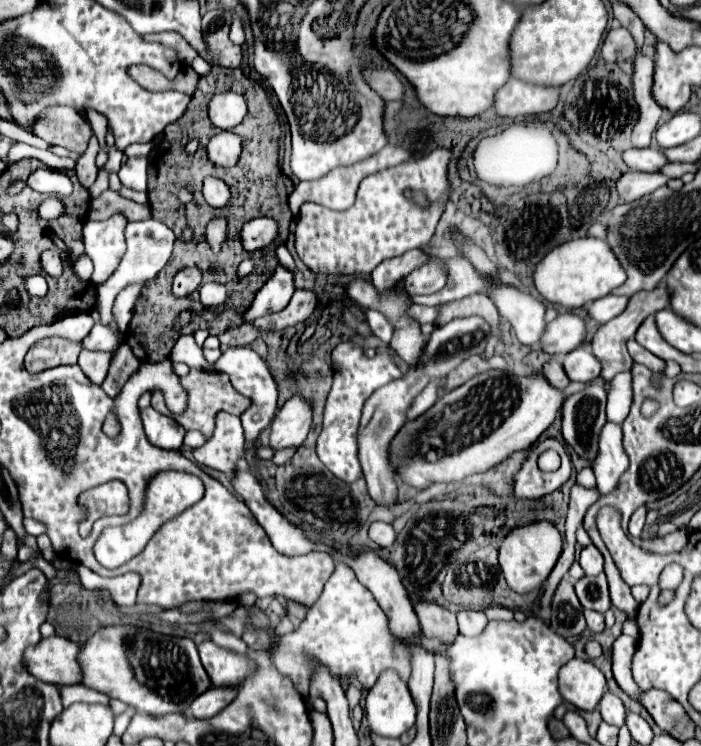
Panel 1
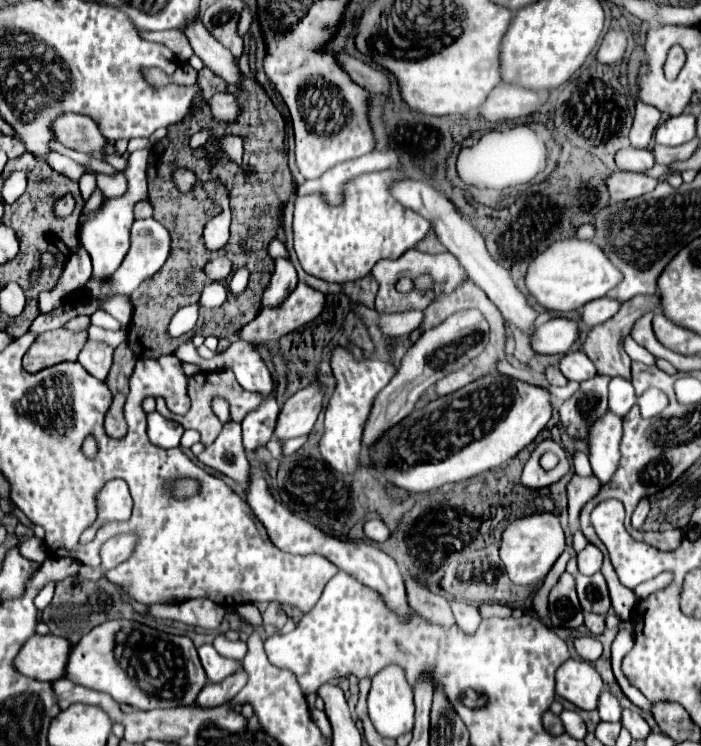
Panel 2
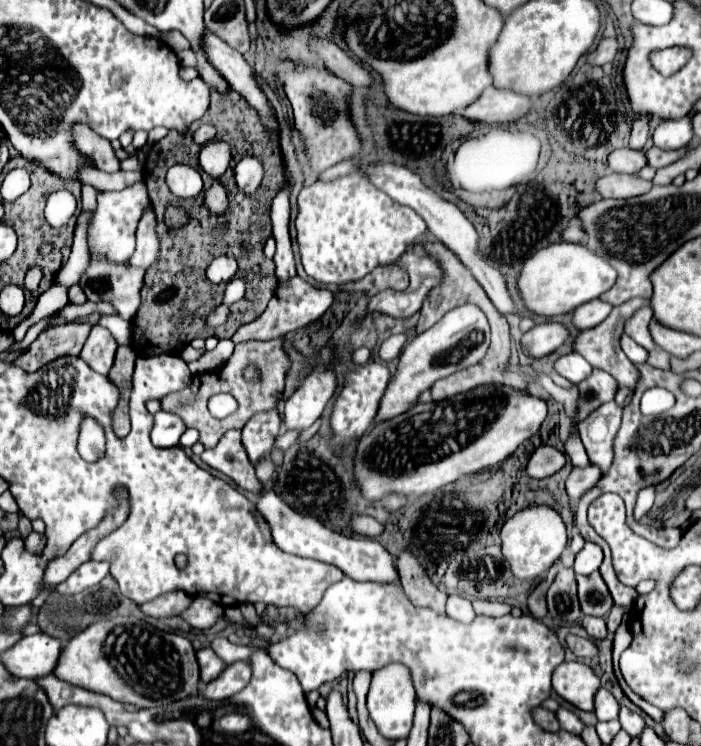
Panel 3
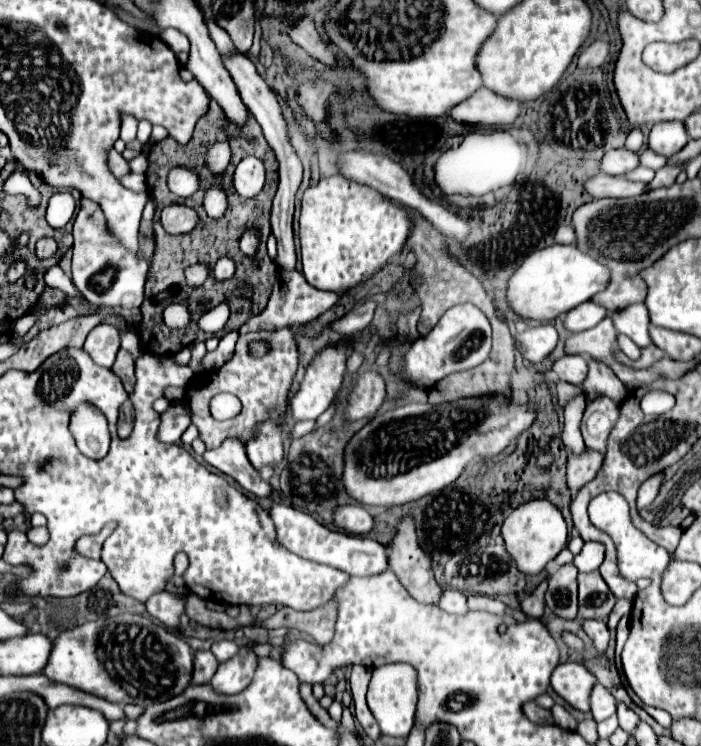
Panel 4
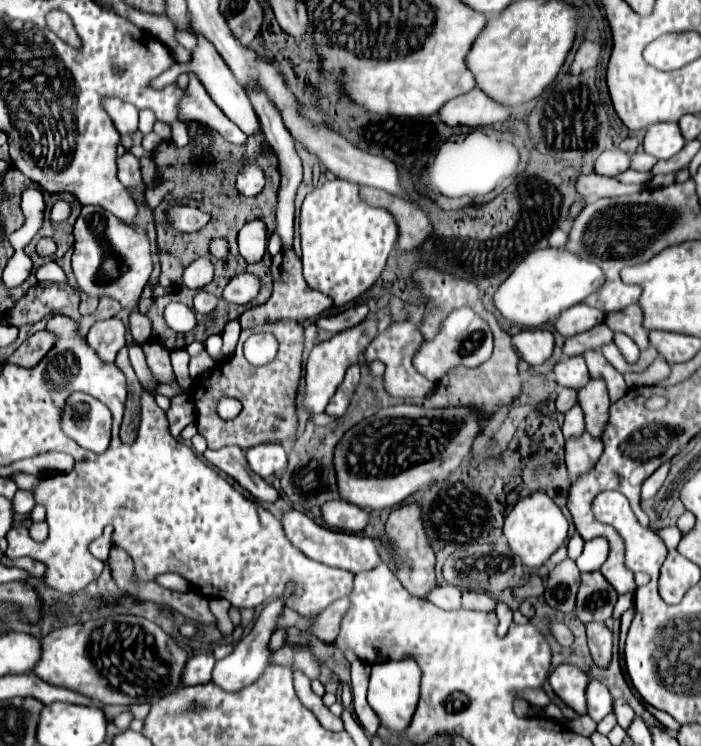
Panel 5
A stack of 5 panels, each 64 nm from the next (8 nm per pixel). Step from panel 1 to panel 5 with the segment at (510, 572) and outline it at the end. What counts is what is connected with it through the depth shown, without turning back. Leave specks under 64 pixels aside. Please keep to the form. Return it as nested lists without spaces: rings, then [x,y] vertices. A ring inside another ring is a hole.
[[[532,492],[524,496],[506,516],[504,536],[508,538],[512,552],[520,556],[520,560],[530,570],[538,570],[562,544],[566,544],[568,520],[564,518],[562,510],[554,504],[554,500],[546,492]]]

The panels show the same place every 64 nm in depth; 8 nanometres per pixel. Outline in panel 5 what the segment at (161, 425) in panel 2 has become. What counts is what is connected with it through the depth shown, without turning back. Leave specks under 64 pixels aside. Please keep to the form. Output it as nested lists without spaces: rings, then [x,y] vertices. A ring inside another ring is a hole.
[[[176,394],[172,398],[172,404],[168,408],[168,422],[170,422],[170,430],[172,436],[180,436],[182,428],[188,426],[190,422],[196,420],[196,410],[194,410],[194,402],[188,394]]]

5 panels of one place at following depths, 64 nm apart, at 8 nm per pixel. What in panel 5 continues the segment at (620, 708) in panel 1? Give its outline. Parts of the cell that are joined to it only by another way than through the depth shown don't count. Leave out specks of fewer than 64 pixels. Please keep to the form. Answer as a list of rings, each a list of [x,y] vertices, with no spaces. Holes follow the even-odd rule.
[[[592,678],[588,682],[586,702],[588,702],[588,716],[592,716],[594,722],[600,722],[608,712],[612,712],[612,696],[600,680]]]

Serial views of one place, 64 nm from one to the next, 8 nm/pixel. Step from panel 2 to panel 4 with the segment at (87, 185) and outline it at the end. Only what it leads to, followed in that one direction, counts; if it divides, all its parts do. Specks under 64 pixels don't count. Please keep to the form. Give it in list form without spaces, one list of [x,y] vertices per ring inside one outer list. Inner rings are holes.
[[[82,200],[80,212],[74,220],[74,256],[72,256],[72,280],[76,288],[82,292],[82,296],[98,306],[108,304],[108,306],[120,306],[124,310],[140,308],[148,270],[150,266],[144,260],[144,256],[140,252],[128,252],[122,246],[122,242],[108,230],[102,208],[90,200]],[[110,266],[114,266],[118,272],[112,286],[106,288],[100,284],[98,276]]]

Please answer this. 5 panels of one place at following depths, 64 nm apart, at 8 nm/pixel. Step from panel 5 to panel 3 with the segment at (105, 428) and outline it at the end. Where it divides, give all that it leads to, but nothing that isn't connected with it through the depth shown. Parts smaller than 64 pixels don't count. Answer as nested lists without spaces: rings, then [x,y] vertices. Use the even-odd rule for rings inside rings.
[[[84,416],[80,422],[80,436],[78,436],[78,452],[84,460],[96,462],[106,452],[106,436],[104,426],[90,416]]]

